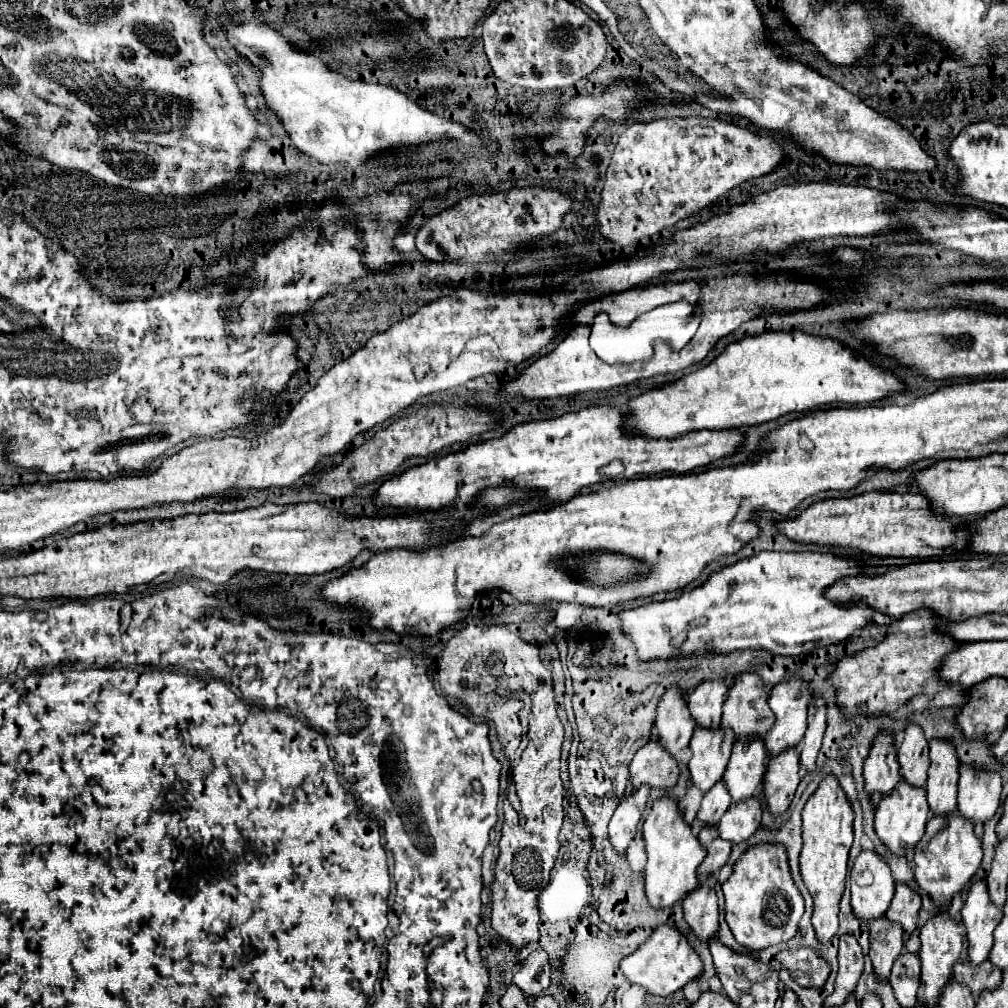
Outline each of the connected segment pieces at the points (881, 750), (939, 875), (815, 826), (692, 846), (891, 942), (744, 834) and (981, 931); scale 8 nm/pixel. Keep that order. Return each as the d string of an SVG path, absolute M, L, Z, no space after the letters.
M880 736L874 740L872 750L864 762L864 790L872 798L874 794L888 796L896 784L902 780L898 772L896 748L890 736Z
M954 812L952 816L934 816L926 824L922 842L918 842L914 848L914 876L934 906L946 908L954 894L962 892L972 882L972 876L980 868L980 860L982 848L970 820L962 820L960 812Z
M834 776L822 780L820 788L810 796L802 810L802 852L800 852L800 874L814 896L812 926L818 942L830 942L838 932L838 910L840 898L844 892L846 870L848 870L848 852L852 846L852 820L854 812L846 800L844 790L840 788Z
M660 798L652 804L652 812L644 820L642 834L646 842L646 854L648 854L648 862L644 866L648 904L656 910L672 908L674 904L682 902L686 894L698 888L700 880L696 868L704 860L706 850L692 834L692 828L682 820L682 812L678 810L678 806L668 798Z
M880 918L870 924L870 952L874 974L888 980L894 960L902 954L902 928Z
M752 796L738 804L730 804L730 808L726 810L726 814L718 824L718 834L722 840L740 844L758 830L760 816L762 816L762 808L758 796Z
M986 882L972 884L962 908L962 922L966 928L966 938L970 942L968 962L972 966L980 966L982 962L988 960L990 948L994 944L992 932L1000 920L1002 920L1002 910L992 906Z

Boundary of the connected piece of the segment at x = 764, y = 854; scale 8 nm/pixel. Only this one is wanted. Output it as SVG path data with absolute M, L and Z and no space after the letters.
M752 846L736 862L732 876L722 884L722 892L726 898L726 922L740 946L748 950L764 950L788 942L798 932L798 922L804 914L804 900L792 882L788 858L782 846Z

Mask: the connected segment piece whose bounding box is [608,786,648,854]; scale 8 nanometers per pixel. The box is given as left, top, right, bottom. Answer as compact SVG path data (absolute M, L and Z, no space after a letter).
M642 786L620 800L610 820L610 830L608 830L608 838L614 852L626 854L630 842L636 836L636 828L642 818L642 812L646 810L646 798L648 798L648 788Z

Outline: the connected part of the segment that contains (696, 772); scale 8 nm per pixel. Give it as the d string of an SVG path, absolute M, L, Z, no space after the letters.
M696 728L690 740L692 758L688 762L690 780L696 788L706 794L716 782L722 780L726 772L726 764L732 752L732 736L730 732L708 732L704 728Z

